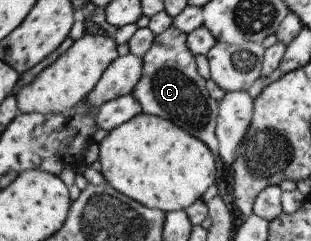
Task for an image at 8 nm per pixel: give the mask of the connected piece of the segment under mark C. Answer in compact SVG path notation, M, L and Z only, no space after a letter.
M173 24L153 37L153 43L140 58L141 75L130 94L144 114L170 120L202 141L213 155L218 155L218 141L214 134L218 102L208 94L205 81L197 74L195 56L186 46L185 37L186 34Z

